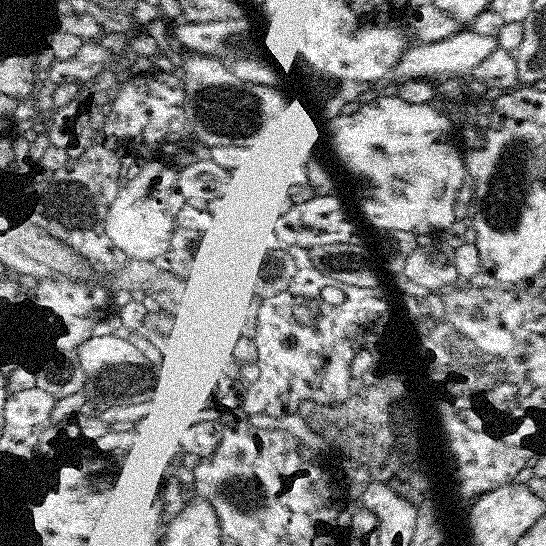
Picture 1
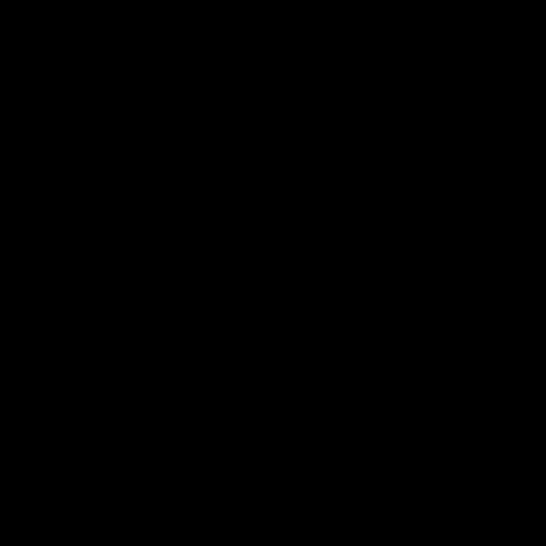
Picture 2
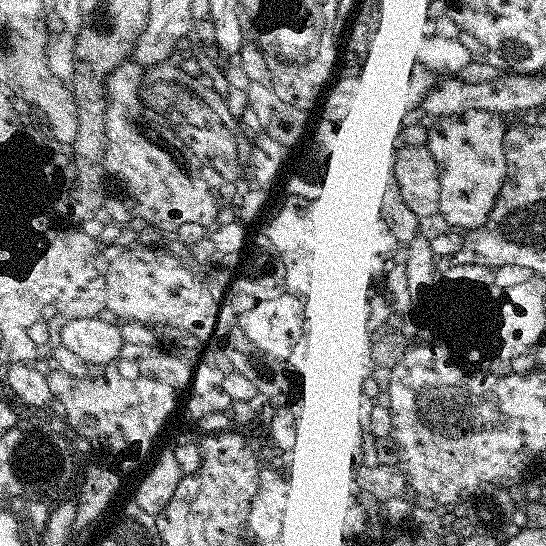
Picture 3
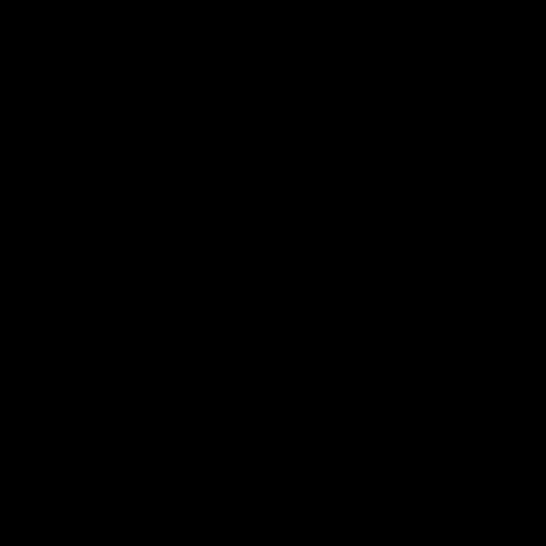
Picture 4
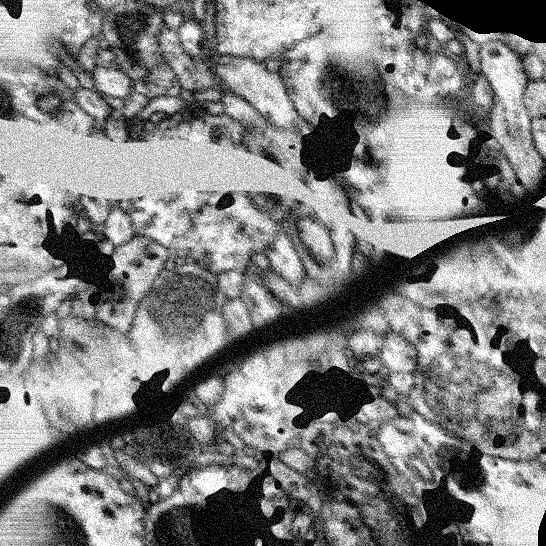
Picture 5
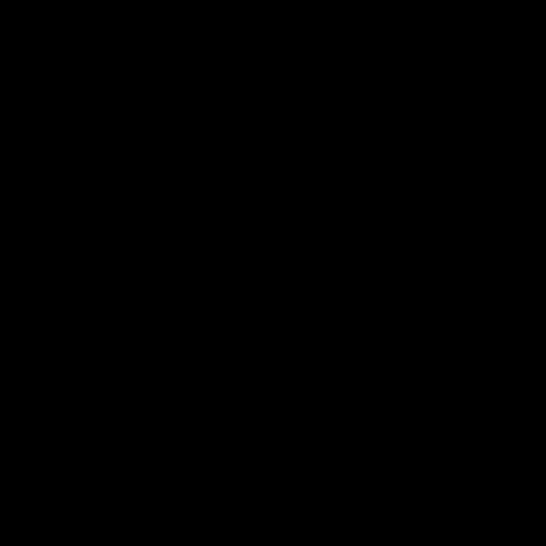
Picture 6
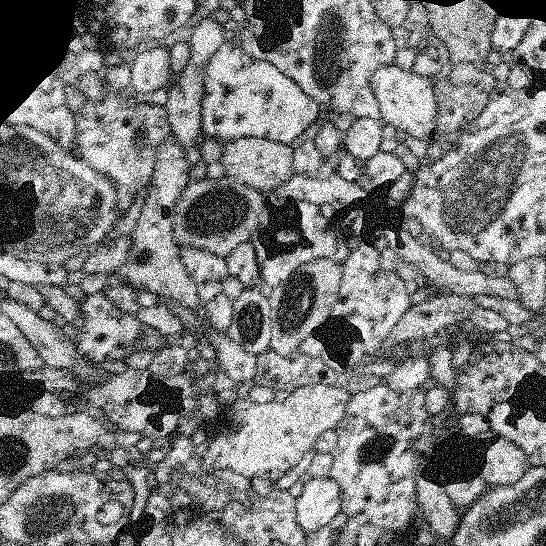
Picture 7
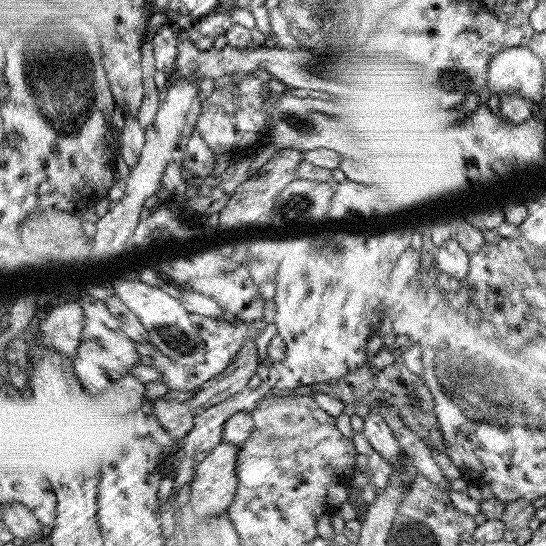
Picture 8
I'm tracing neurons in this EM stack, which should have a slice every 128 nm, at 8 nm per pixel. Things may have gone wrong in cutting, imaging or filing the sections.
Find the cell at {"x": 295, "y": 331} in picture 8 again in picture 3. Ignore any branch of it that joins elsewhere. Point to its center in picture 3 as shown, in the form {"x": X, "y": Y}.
{"x": 279, "y": 327}

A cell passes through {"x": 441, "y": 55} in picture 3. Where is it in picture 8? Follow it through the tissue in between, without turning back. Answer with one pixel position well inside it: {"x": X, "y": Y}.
{"x": 519, "y": 69}

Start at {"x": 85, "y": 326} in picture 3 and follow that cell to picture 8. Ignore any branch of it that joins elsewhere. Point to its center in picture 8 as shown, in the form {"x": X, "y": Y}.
{"x": 168, "y": 323}

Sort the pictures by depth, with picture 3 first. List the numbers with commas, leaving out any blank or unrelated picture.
3, 7, 8, 1, 5

